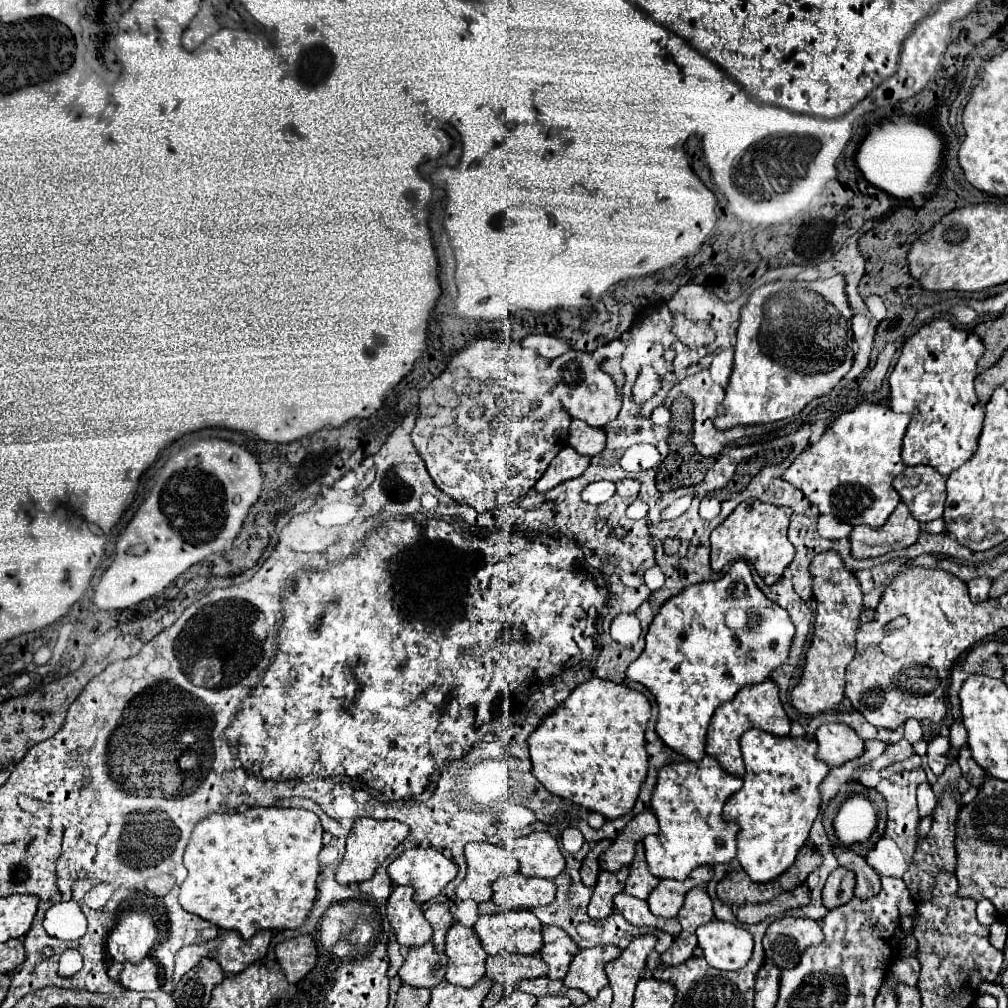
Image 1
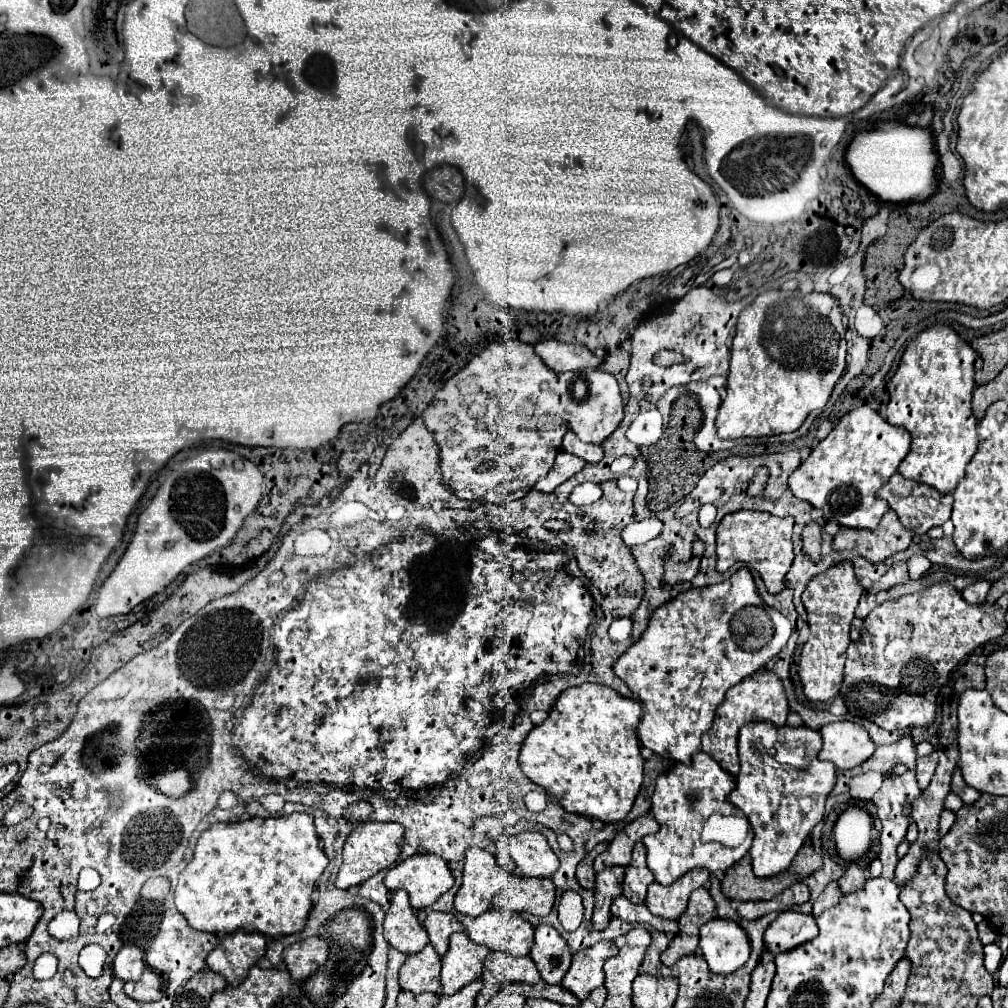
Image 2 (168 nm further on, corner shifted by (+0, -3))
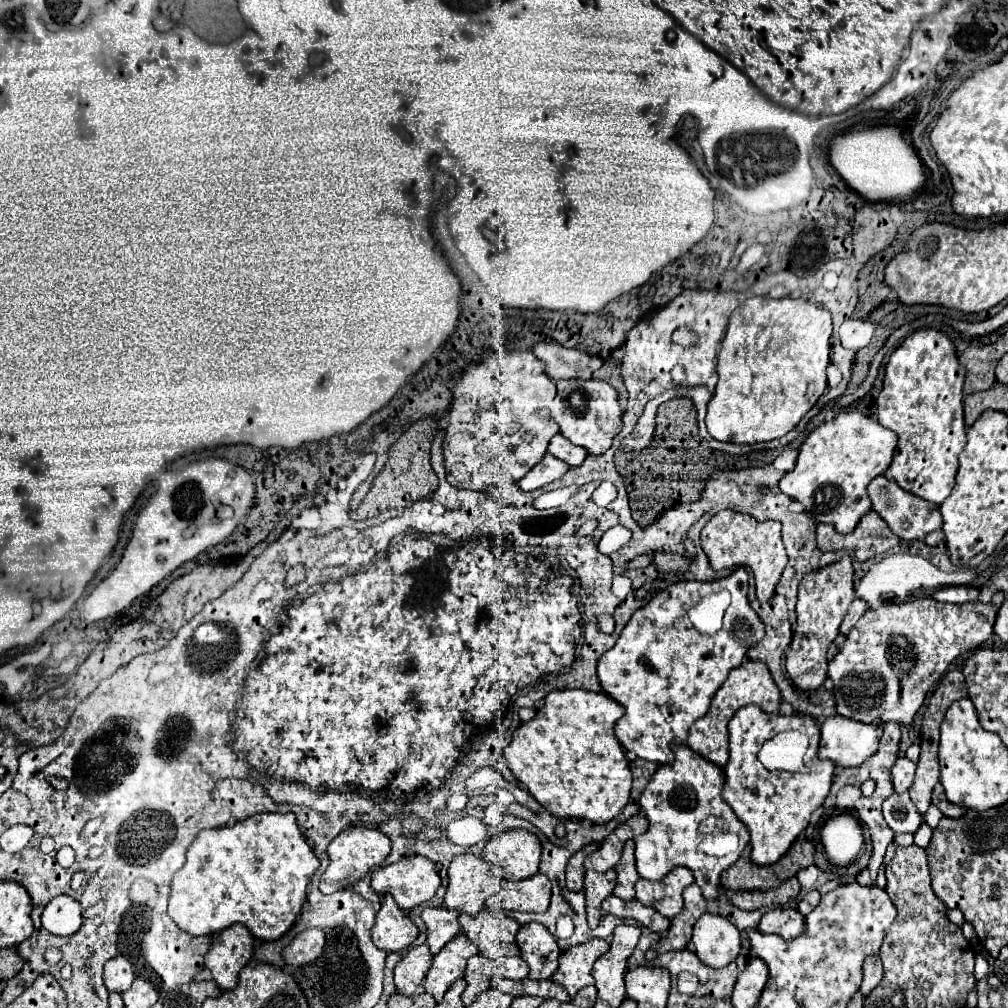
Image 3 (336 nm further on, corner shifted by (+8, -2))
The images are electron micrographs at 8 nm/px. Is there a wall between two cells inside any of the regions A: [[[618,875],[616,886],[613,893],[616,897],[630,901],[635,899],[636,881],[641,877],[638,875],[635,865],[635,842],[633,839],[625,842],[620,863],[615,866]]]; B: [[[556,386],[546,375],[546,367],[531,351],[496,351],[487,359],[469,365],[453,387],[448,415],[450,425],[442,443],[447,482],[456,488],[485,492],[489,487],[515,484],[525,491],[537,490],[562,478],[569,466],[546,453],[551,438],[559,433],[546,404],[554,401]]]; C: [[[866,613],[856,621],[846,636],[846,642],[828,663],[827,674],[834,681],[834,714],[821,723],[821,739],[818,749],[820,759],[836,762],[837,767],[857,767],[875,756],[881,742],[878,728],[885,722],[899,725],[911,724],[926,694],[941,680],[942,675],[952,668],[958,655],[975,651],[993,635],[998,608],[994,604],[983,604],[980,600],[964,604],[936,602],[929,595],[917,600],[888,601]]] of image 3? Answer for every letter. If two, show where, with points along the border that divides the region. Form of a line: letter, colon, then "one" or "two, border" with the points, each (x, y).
A: one
B: two, border (546, 454), (522, 477), (514, 482)
C: two, border (834, 714), (865, 722), (880, 718), (884, 722)

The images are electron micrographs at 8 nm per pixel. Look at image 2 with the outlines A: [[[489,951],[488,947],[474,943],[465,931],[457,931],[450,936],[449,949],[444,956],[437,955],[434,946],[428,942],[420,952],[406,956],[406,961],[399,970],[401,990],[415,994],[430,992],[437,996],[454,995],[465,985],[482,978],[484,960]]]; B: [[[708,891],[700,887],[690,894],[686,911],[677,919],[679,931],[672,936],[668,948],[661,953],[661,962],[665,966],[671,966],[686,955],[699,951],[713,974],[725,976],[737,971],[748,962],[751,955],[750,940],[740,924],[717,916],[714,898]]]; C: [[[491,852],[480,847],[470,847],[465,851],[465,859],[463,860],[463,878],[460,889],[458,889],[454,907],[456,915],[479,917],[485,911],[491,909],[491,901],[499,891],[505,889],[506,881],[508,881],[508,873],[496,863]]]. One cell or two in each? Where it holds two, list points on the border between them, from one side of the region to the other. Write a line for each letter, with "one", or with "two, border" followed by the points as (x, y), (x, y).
A: two, border (441, 956), (440, 975), (441, 993)
B: two, border (716, 915), (705, 922), (698, 930), (699, 950)
C: one

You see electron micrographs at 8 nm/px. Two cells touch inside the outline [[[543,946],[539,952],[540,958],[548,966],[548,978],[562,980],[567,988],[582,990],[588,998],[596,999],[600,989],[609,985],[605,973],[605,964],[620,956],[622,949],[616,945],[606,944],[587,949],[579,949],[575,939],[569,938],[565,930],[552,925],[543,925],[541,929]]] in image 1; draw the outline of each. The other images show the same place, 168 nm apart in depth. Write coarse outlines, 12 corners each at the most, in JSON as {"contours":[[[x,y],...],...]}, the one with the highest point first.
{"contours":[[[552,925],[541,929],[540,958],[548,978],[562,980],[574,955],[575,939]],[[579,949],[562,983],[596,999],[622,949]]]}

